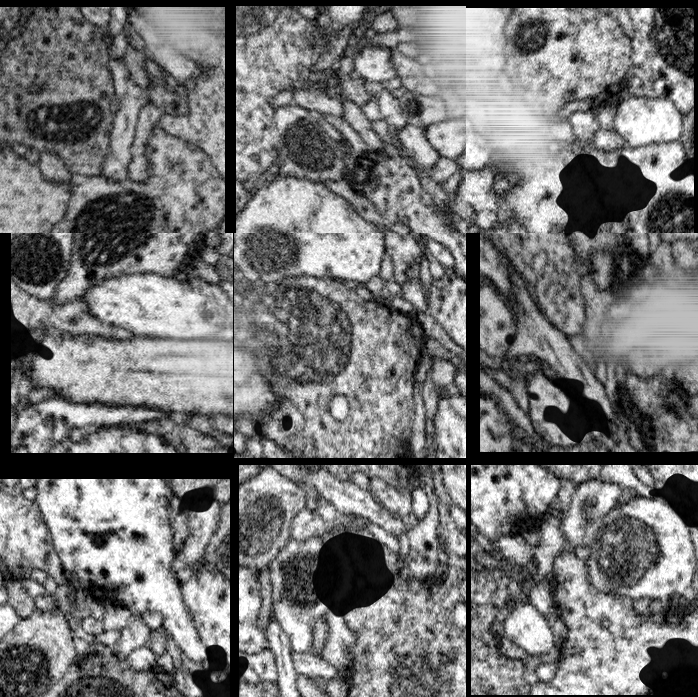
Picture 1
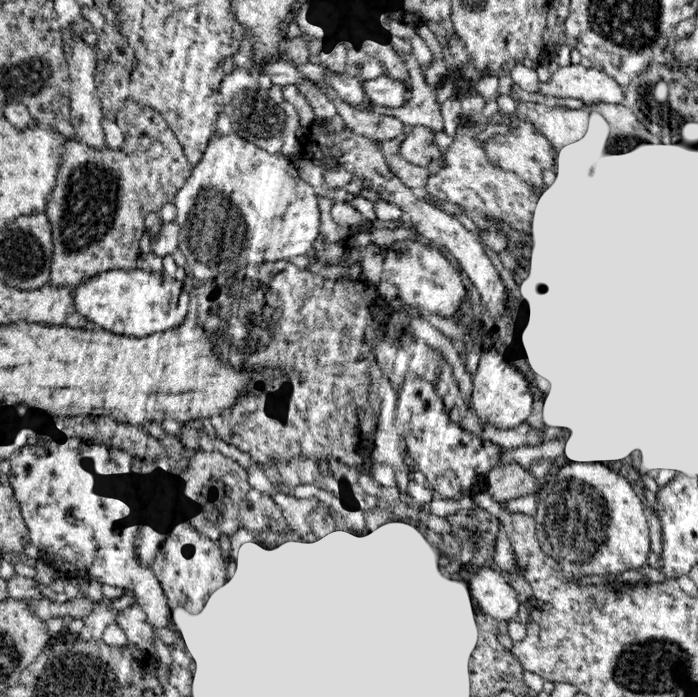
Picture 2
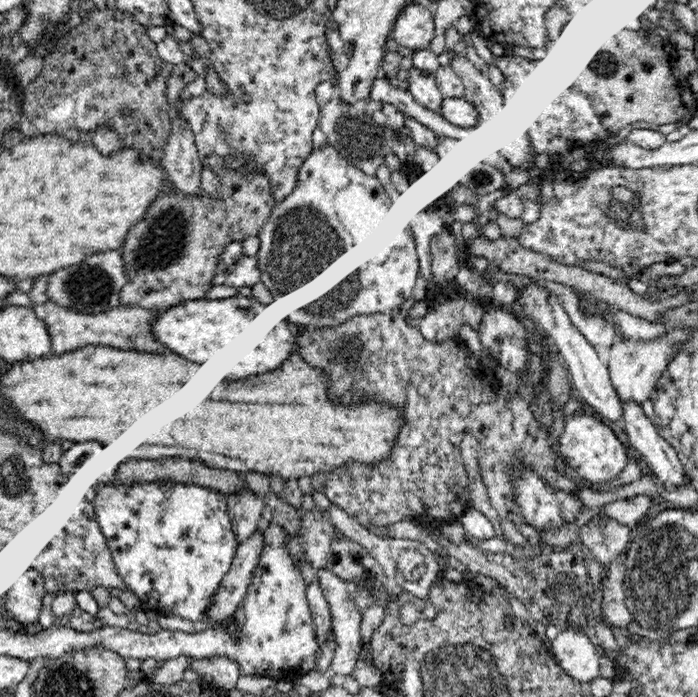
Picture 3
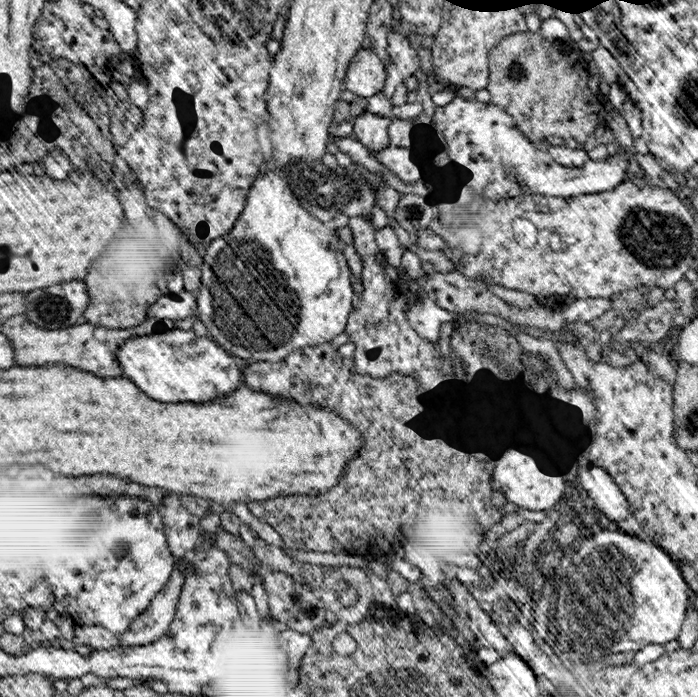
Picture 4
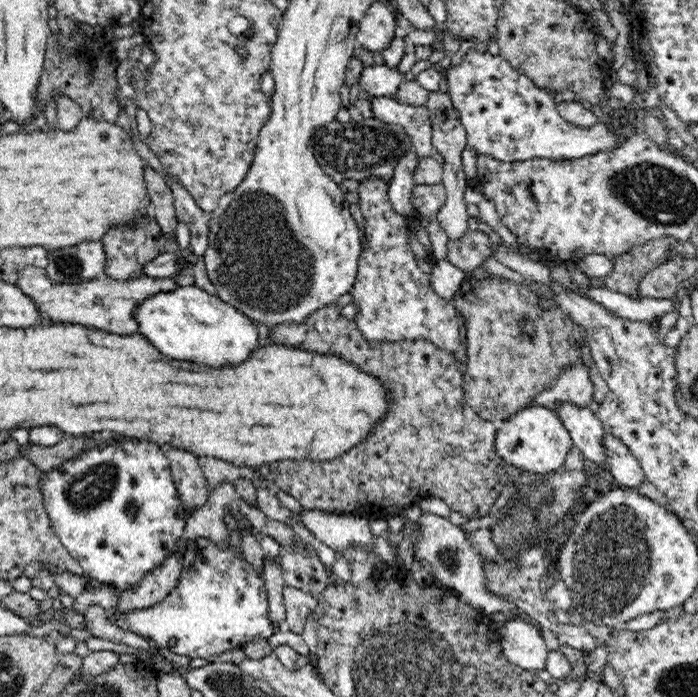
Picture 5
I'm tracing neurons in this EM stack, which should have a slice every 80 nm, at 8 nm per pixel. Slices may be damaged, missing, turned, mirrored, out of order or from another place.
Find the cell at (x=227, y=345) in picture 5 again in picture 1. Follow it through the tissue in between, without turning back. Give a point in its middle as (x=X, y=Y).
(x=158, y=308)

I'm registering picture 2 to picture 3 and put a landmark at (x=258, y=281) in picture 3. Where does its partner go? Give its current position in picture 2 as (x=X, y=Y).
(x=172, y=252)

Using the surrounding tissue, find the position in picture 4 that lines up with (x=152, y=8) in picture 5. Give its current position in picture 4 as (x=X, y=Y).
(x=140, y=51)

